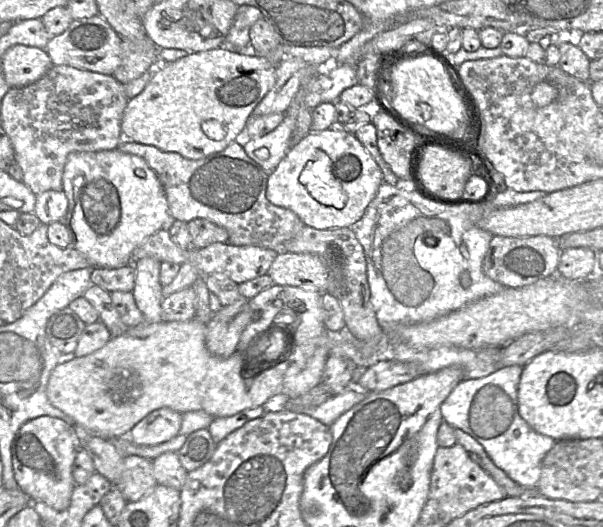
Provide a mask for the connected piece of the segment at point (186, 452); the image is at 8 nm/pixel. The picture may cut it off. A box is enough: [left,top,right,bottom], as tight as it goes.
[176,429,217,472]

